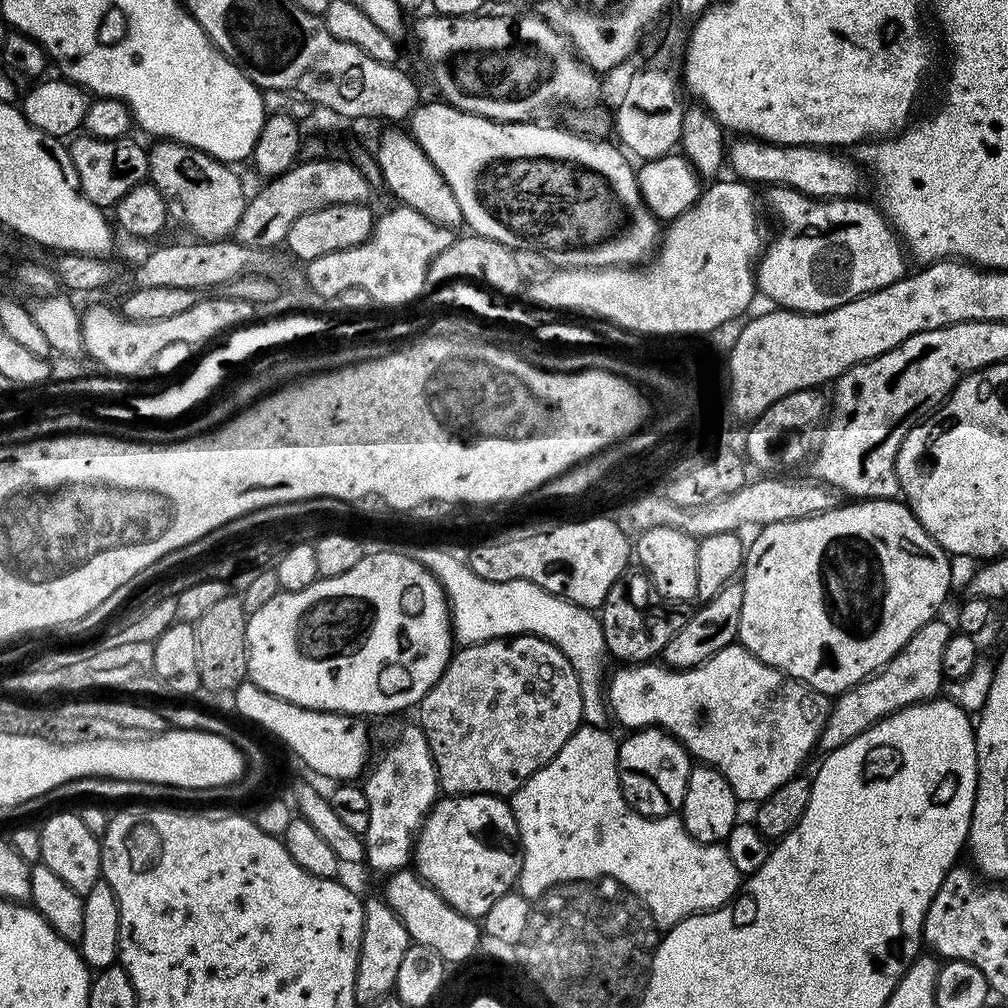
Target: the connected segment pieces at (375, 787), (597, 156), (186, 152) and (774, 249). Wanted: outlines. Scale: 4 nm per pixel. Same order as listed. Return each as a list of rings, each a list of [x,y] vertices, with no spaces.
[[[412,722],[397,734],[396,741],[377,760],[375,757],[367,776],[368,781],[363,781],[362,787],[370,801],[370,826],[366,826],[362,837],[364,858],[367,867],[391,874],[409,867],[414,856],[416,833],[438,799],[436,767],[419,723]]]
[[[443,102],[435,103],[421,103],[420,107],[412,113],[410,117],[410,125],[412,124],[410,134],[418,142],[418,146],[426,154],[426,158],[430,158],[430,162],[434,164],[438,174],[442,174],[442,178],[446,180],[446,186],[450,186],[450,190],[454,192],[454,198],[458,198],[458,210],[462,210],[464,224],[467,227],[472,227],[469,229],[475,235],[485,236],[494,242],[502,242],[507,248],[529,248],[541,252],[543,255],[548,256],[552,266],[566,268],[640,266],[655,253],[658,241],[662,236],[661,225],[658,223],[656,215],[648,209],[646,202],[642,198],[633,165],[628,165],[629,157],[615,143],[612,143],[613,145],[607,144],[609,142],[607,139],[593,138],[575,130],[566,132],[562,128],[547,128],[544,124],[536,124],[540,122],[501,124],[499,120],[487,120],[481,116],[475,116],[469,112],[452,108]]]
[[[160,140],[148,148],[148,180],[162,194],[169,217],[189,228],[197,240],[226,240],[233,235],[242,218],[246,193],[235,167],[207,156],[202,150]]]
[[[783,186],[769,187],[767,189],[767,192],[768,192],[768,204],[770,207],[772,207],[772,212],[774,215],[776,215],[777,222],[780,223],[780,229],[777,230],[776,237],[774,237],[773,240],[771,237],[771,239],[767,241],[766,247],[763,249],[762,255],[754,271],[756,274],[757,289],[759,289],[761,293],[765,292],[765,294],[768,295],[769,298],[772,299],[774,303],[776,303],[773,305],[779,306],[781,309],[784,309],[790,312],[829,312],[830,310],[834,310],[838,306],[842,306],[846,302],[850,302],[854,298],[858,298],[859,296],[865,296],[866,294],[870,294],[874,290],[882,290],[886,286],[890,286],[894,282],[898,282],[906,274],[906,268],[904,268],[904,256],[906,260],[906,249],[900,237],[897,236],[895,228],[893,228],[892,225],[888,223],[884,213],[880,211],[879,207],[872,205],[872,208],[871,208],[871,206],[868,205],[866,201],[860,200],[861,198],[845,198],[843,200],[818,200],[811,196],[807,196],[806,194],[802,194],[799,190],[797,190],[797,188],[785,188]]]

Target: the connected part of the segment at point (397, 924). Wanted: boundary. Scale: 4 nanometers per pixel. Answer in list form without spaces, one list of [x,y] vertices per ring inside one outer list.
[[[383,898],[364,900],[364,925],[362,926],[362,942],[358,954],[358,970],[354,978],[356,1003],[360,1006],[370,1006],[375,1000],[389,995],[398,982],[398,970],[402,967],[402,957],[409,946],[406,926],[390,910],[390,906]]]

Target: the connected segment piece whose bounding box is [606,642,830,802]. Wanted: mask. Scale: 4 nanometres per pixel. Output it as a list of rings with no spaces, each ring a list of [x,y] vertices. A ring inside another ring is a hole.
[[[733,642],[730,646],[718,650],[718,654],[711,656],[707,662],[698,668],[677,670],[667,667],[660,662],[645,662],[635,666],[620,666],[617,668],[620,669],[613,676],[611,673],[610,679],[606,684],[606,703],[610,709],[611,719],[613,721],[617,720],[624,727],[624,730],[663,728],[668,735],[675,736],[676,741],[688,749],[688,754],[693,761],[706,764],[709,768],[719,768],[720,773],[726,778],[726,782],[730,782],[737,801],[740,802],[744,802],[744,800],[753,800],[753,802],[765,800],[767,796],[774,794],[774,790],[778,790],[778,786],[782,786],[788,780],[792,780],[803,769],[800,767],[803,766],[804,759],[811,754],[812,748],[814,752],[814,749],[819,745],[820,735],[824,729],[824,720],[828,717],[829,697],[825,696],[823,692],[813,692],[807,684],[801,684],[793,676],[788,676],[784,672],[779,672],[776,668],[771,668],[739,642]]]

